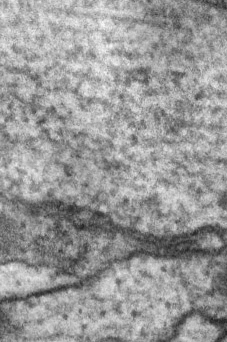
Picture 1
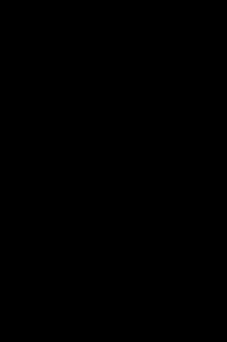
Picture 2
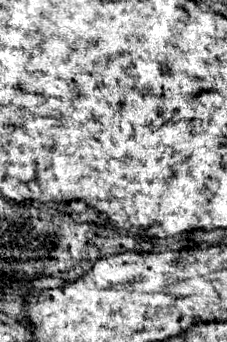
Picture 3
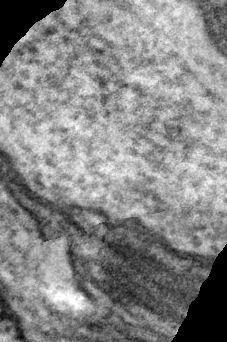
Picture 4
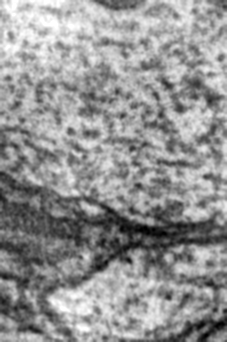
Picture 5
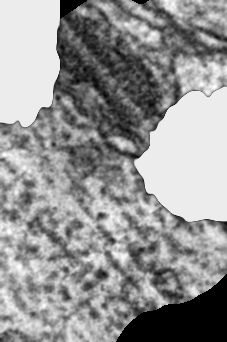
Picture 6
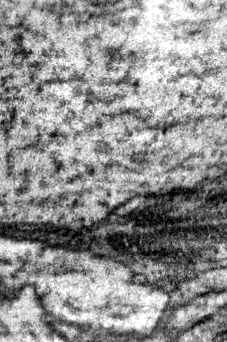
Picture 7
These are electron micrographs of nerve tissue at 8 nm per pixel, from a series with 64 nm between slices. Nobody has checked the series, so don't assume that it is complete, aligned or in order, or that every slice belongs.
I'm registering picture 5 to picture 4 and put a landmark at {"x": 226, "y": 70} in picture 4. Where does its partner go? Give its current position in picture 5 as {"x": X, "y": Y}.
{"x": 97, "y": 14}

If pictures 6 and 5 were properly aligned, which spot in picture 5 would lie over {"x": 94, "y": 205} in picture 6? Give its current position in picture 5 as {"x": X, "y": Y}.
{"x": 124, "y": 150}

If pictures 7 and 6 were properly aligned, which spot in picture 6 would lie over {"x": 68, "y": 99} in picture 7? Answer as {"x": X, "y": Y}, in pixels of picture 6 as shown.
{"x": 67, "y": 253}

